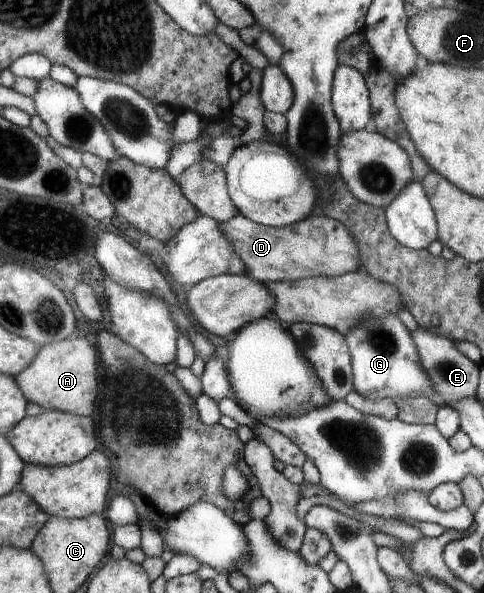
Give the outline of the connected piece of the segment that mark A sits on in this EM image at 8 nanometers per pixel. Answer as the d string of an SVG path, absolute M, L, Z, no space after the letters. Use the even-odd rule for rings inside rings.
M67 338L41 346L37 357L17 377L26 400L45 411L64 411L83 417L91 416L97 398L95 348L86 339Z

